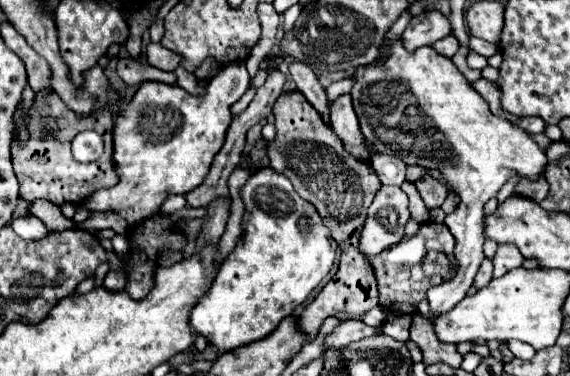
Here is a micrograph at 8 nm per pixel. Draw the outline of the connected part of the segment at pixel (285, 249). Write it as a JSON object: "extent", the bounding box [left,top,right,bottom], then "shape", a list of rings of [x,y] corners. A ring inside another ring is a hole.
{"extent":[190,168,338,352],"shape":[[[272,168],[256,170],[240,194],[246,204],[242,236],[236,242],[236,248],[222,262],[212,288],[194,306],[190,314],[192,328],[198,334],[206,336],[208,344],[218,352],[228,352],[266,338],[278,326],[278,322],[292,314],[296,306],[300,306],[310,296],[310,292],[322,282],[322,278],[330,272],[334,264],[338,248],[330,236],[330,230],[322,224],[322,218],[318,216],[314,204],[302,200],[290,180],[274,172]]]}

